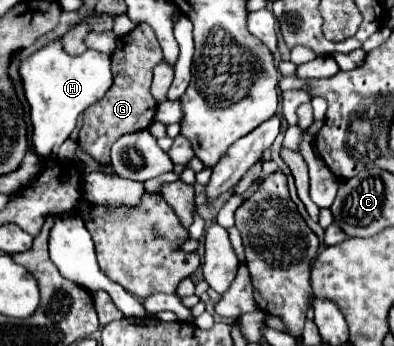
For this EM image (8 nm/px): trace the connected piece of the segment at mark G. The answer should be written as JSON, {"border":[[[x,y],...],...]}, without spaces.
{"border":[[[143,24],[131,30],[125,36],[117,38],[117,48],[111,54],[111,72],[113,72],[113,86],[107,94],[85,110],[83,126],[79,132],[79,146],[85,154],[89,154],[99,164],[109,164],[109,150],[115,140],[123,134],[143,130],[153,122],[153,114],[157,110],[155,100],[151,98],[149,86],[153,78],[153,68],[163,60],[161,46],[151,30],[151,26]]]}

